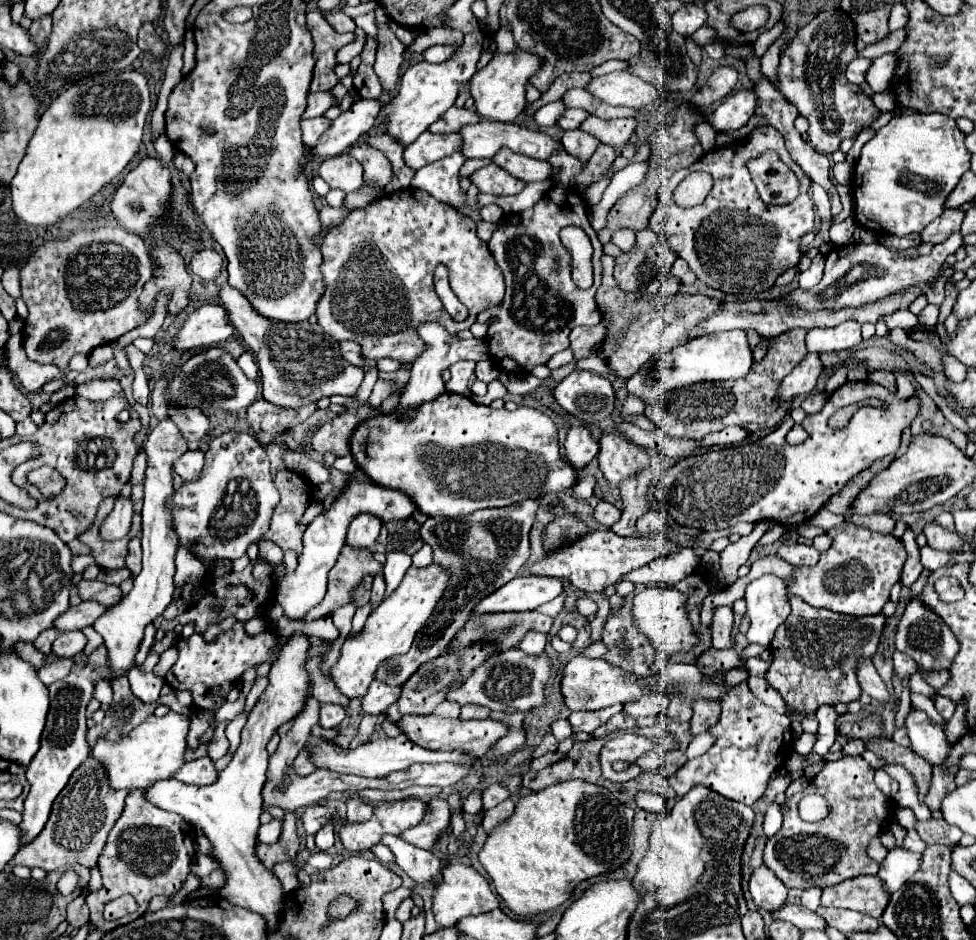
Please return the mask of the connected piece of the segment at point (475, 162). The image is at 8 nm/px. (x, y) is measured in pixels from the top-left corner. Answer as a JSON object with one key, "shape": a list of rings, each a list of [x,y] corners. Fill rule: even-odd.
{"shape":[[[466,159],[465,163],[460,169],[459,177],[469,177],[476,170],[492,163],[492,159]]]}

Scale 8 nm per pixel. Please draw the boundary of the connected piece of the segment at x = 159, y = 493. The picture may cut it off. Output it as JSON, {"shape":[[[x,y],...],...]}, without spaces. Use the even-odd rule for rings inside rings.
{"shape":[[[162,420],[152,428],[144,442],[144,450],[148,456],[148,468],[146,468],[146,482],[144,482],[144,510],[142,510],[142,572],[134,578],[132,592],[122,598],[116,606],[112,606],[100,620],[96,620],[94,630],[104,638],[104,646],[108,648],[108,668],[112,672],[116,670],[128,670],[134,664],[134,658],[138,654],[140,642],[144,638],[144,628],[152,624],[160,614],[164,614],[166,606],[172,602],[174,594],[174,554],[176,554],[176,536],[172,536],[170,528],[170,512],[166,510],[166,500],[172,496],[172,460],[176,456],[182,456],[188,450],[188,440],[180,436],[180,430],[172,424],[172,420]]]}

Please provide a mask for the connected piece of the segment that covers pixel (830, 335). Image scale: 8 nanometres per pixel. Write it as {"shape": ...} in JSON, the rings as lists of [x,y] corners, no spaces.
{"shape":[[[842,322],[834,328],[812,328],[806,334],[806,346],[808,352],[816,354],[830,354],[848,350],[862,344],[860,336],[860,324],[858,322]]]}

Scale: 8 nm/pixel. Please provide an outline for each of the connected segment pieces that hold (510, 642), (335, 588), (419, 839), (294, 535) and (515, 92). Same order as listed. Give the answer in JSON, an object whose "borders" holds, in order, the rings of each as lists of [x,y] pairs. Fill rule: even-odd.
{"borders":[[[[500,612],[480,618],[470,618],[464,628],[456,634],[448,650],[458,650],[476,640],[490,640],[500,646],[500,650],[510,650],[518,646],[528,630],[550,632],[552,618],[538,612]]],[[[348,546],[342,548],[336,566],[330,572],[330,582],[328,582],[328,592],[324,600],[308,614],[308,620],[324,618],[332,614],[336,608],[344,606],[350,602],[350,588],[354,588],[362,576],[375,575],[384,568],[380,562],[376,561],[370,550],[352,550]]],[[[432,798],[426,806],[426,814],[422,822],[414,828],[408,828],[402,832],[402,840],[410,842],[418,848],[430,850],[440,836],[442,830],[446,830],[450,824],[450,812],[448,812],[448,802],[442,798]]],[[[280,470],[274,480],[280,492],[280,504],[272,514],[270,530],[264,534],[264,538],[276,542],[284,552],[296,550],[300,554],[304,526],[298,526],[298,520],[308,508],[308,480],[290,470]]],[[[516,48],[512,52],[496,52],[494,58],[478,70],[470,80],[470,94],[476,102],[476,110],[480,116],[496,120],[496,122],[512,122],[526,106],[526,84],[530,78],[544,66],[540,56]]]]}

